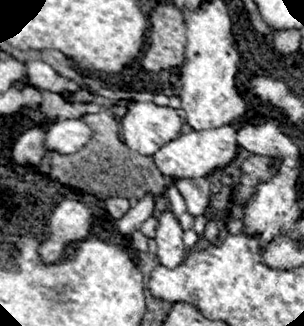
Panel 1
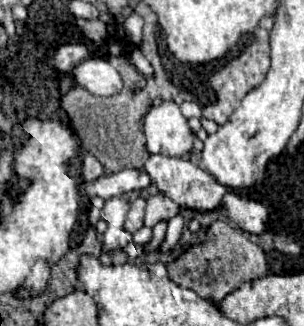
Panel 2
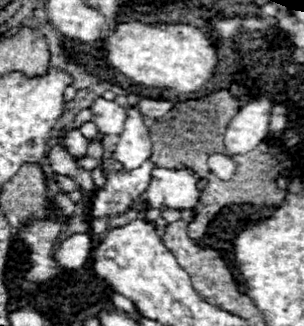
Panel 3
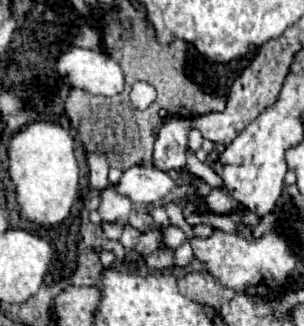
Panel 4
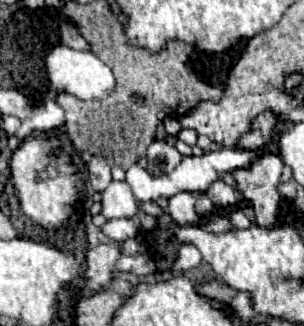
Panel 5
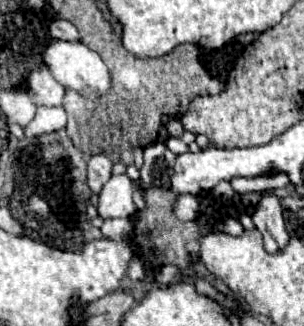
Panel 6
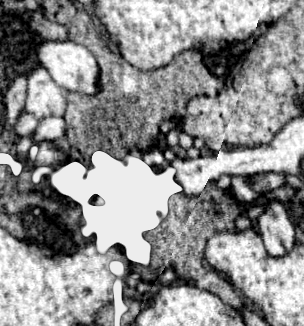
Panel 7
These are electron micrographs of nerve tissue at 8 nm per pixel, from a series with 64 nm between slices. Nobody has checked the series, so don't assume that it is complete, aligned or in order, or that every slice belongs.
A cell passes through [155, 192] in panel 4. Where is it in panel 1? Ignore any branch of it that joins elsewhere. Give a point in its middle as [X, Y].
[133, 221]

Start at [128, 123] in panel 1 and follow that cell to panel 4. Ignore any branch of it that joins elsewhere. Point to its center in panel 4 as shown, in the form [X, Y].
[169, 154]

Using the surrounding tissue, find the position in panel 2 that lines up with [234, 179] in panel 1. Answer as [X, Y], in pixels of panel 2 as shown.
[195, 226]

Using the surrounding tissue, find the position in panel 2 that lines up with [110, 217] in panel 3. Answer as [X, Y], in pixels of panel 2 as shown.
[210, 185]

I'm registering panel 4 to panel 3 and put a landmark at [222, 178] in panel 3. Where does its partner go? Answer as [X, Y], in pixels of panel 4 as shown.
[155, 91]

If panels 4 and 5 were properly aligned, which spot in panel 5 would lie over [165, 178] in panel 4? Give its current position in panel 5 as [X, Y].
[166, 177]

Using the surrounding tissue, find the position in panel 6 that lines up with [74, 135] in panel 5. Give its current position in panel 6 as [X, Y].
[74, 135]

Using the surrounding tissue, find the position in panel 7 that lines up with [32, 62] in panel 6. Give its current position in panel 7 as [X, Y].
[30, 67]

